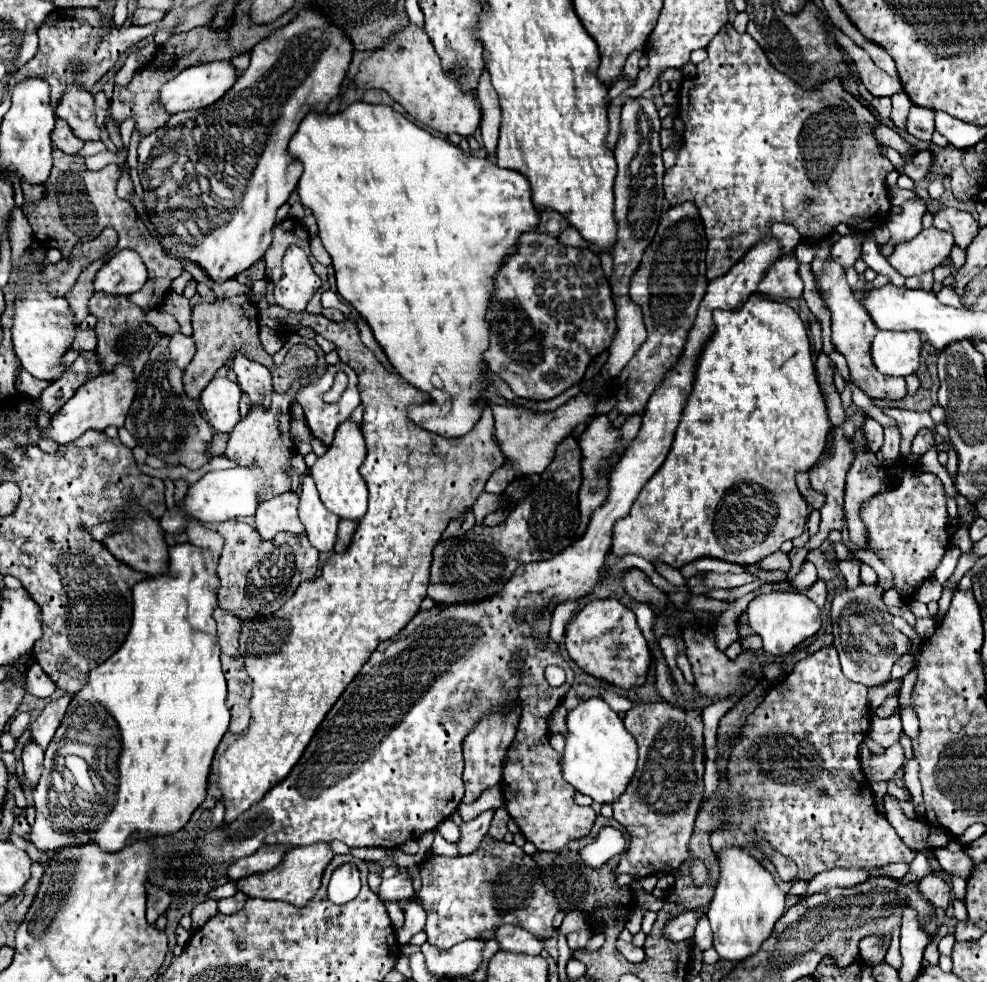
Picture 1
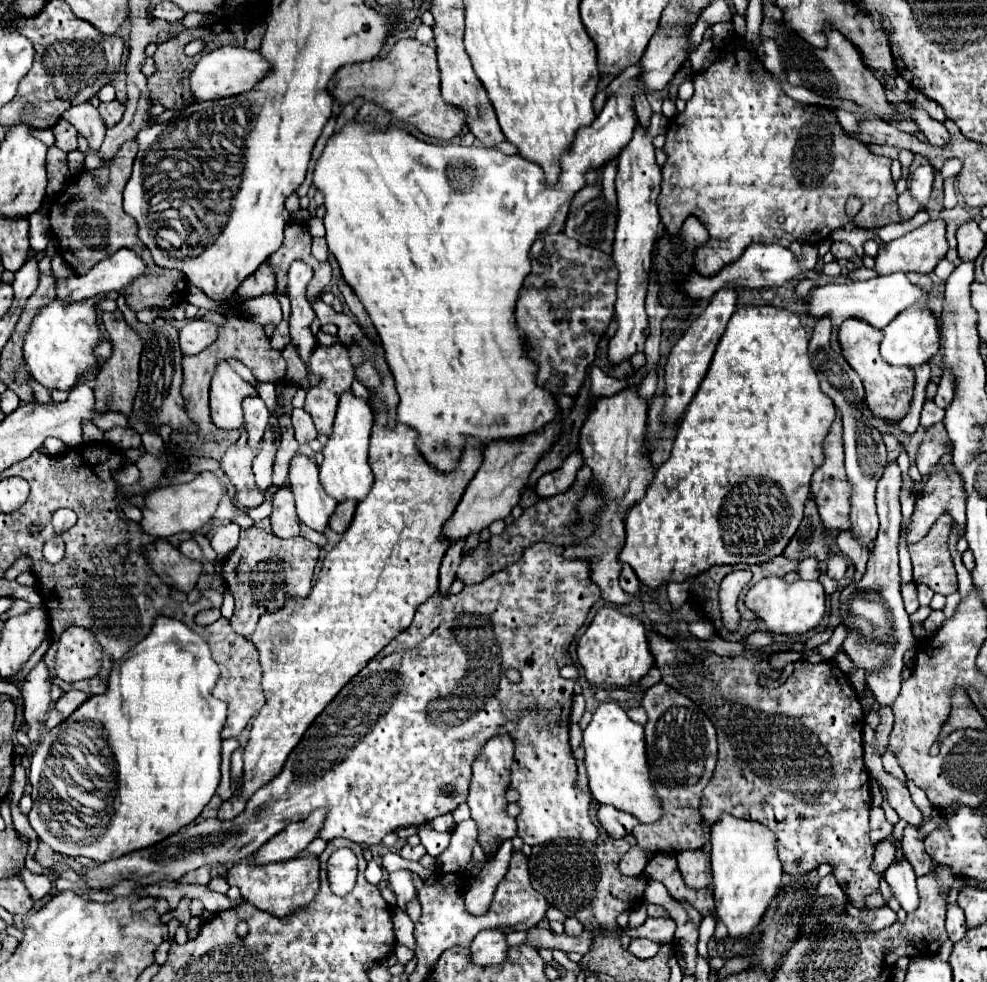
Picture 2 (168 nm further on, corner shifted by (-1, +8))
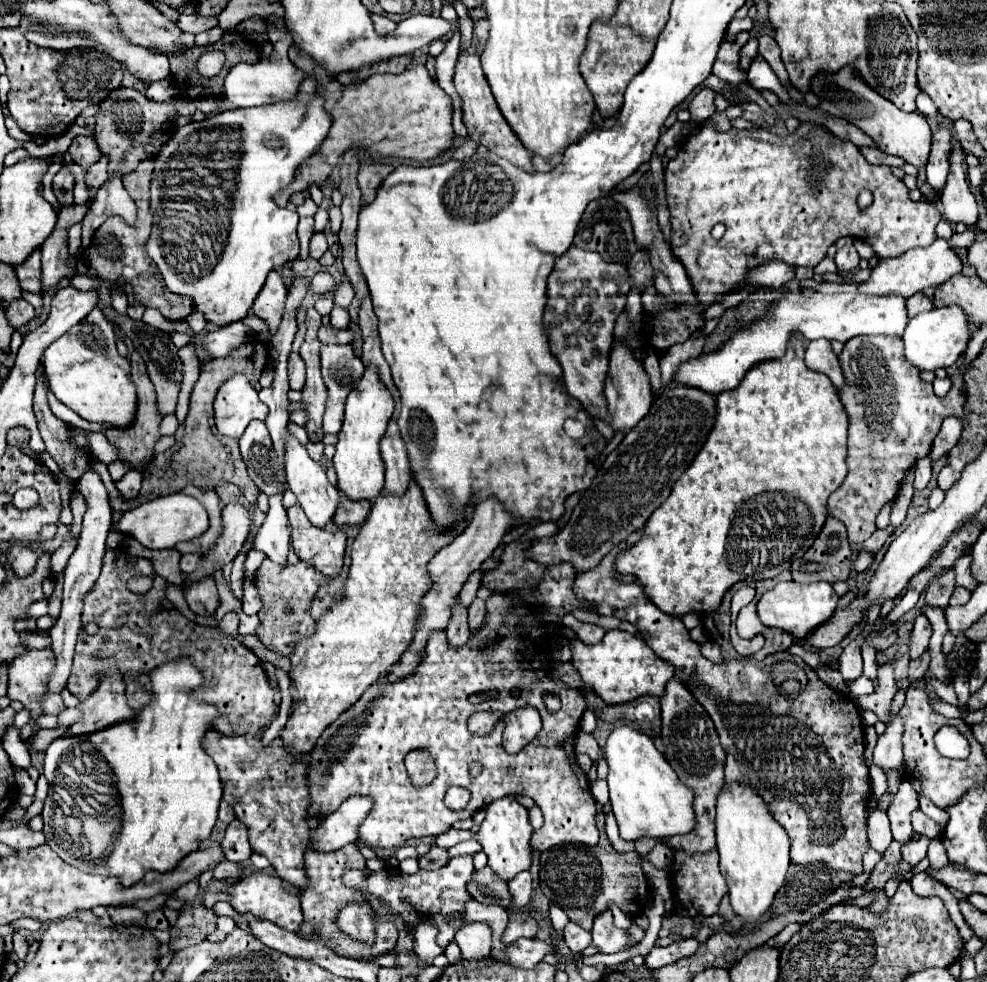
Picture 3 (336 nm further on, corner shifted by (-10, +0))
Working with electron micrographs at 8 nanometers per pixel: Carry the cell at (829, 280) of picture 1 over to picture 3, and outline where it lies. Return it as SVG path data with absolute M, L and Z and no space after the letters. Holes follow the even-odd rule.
M855 336L851 338L843 352L839 354L839 362L843 366L847 386L841 392L841 402L849 416L849 440L847 440L847 466L849 474L845 476L841 488L829 496L827 510L829 516L841 520L847 526L849 542L863 542L875 532L875 516L885 502L897 496L899 484L903 480L905 470L911 462L929 454L933 438L937 436L943 418L959 416L963 418L963 402L965 394L957 388L951 388L945 398L937 398L933 394L933 386L919 378L919 370L907 364L903 356L903 340L891 336Z

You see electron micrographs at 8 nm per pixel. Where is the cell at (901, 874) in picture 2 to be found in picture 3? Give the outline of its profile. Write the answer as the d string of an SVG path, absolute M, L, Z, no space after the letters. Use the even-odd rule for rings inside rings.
M921 836L917 842L909 842L901 848L901 854L903 854L903 860L915 868L925 856L927 856L927 844L929 844L929 838L927 836Z

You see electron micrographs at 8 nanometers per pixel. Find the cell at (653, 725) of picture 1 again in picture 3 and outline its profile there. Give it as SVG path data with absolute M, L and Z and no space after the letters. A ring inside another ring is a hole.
M671 680L661 696L661 740L665 744L665 760L677 772L677 778L695 792L693 810L695 810L695 828L683 836L669 836L657 840L635 840L635 850L641 856L647 856L649 850L657 844L665 844L673 850L683 850L687 854L703 854L715 848L715 802L719 790L723 788L723 764L725 750L721 748L719 736L715 732L713 720L705 708L691 696L691 692L679 682Z

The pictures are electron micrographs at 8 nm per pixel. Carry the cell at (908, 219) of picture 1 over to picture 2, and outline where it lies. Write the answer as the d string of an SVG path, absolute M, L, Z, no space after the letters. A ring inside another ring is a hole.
M922 164L912 172L908 190L912 192L912 196L922 204L922 208L926 206L930 192L932 192L932 180L934 180L934 166L932 164Z

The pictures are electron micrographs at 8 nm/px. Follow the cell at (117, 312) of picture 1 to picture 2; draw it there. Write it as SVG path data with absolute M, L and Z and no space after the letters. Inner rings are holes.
M102 314L102 324L106 332L110 334L112 342L112 358L104 362L98 378L94 378L94 396L96 396L96 410L98 412L120 412L124 416L130 414L134 396L138 390L138 362L140 362L140 352L142 344L136 332L124 322L122 316L118 314Z

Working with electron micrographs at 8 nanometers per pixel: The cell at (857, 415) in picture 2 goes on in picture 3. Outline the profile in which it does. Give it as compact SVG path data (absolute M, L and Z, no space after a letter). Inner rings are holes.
M813 340L807 346L805 352L805 364L815 370L815 372L823 372L831 378L833 386L841 392L845 388L845 376L839 364L839 358L835 356L835 352L831 350L831 342L829 340Z

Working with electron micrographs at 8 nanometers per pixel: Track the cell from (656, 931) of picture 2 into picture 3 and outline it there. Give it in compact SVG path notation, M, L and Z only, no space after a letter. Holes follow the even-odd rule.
M609 910L595 918L591 934L593 934L593 944L597 946L597 950L601 954L615 954L615 952L631 950L631 948L637 946L637 942L631 942L629 934L625 930L619 930L613 924Z

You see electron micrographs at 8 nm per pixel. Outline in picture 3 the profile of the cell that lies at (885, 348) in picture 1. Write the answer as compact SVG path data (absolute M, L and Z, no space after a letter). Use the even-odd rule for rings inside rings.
M947 306L947 308L933 308L929 312L921 312L919 316L911 318L905 328L903 334L905 360L913 364L917 370L949 368L965 352L969 338L971 338L969 320L961 308Z

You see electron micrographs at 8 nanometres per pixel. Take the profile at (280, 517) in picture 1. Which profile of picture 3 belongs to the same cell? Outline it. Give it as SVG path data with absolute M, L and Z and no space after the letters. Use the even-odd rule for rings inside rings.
M295 504L287 510L291 526L291 546L301 560L311 562L325 576L335 576L343 566L345 554L345 532L327 532L315 528L301 506Z

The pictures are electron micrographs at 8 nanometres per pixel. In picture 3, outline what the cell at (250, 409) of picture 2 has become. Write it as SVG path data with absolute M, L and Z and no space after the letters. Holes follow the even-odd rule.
M253 420L245 434L239 440L241 446L241 456L247 464L247 472L255 486L265 492L267 496L277 492L279 484L279 466L277 466L277 456L273 452L273 444L269 438L269 430L263 420Z

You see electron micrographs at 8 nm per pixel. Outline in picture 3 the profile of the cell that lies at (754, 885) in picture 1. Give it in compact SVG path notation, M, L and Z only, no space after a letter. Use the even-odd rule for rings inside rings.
M733 784L731 788L729 788L729 786L723 786L723 790L719 792L719 798L717 798L717 850L719 850L719 856L721 856L721 874L725 876L727 886L729 886L729 900L731 900L733 912L743 920L745 926L757 926L759 920L761 920L761 916L771 908L775 894L777 894L779 888L783 886L785 876L787 876L787 868L789 868L791 862L789 862L789 838L787 838L787 832L773 820L773 816L769 814L765 802L761 800L761 796L759 796L753 788L749 788L747 784Z

